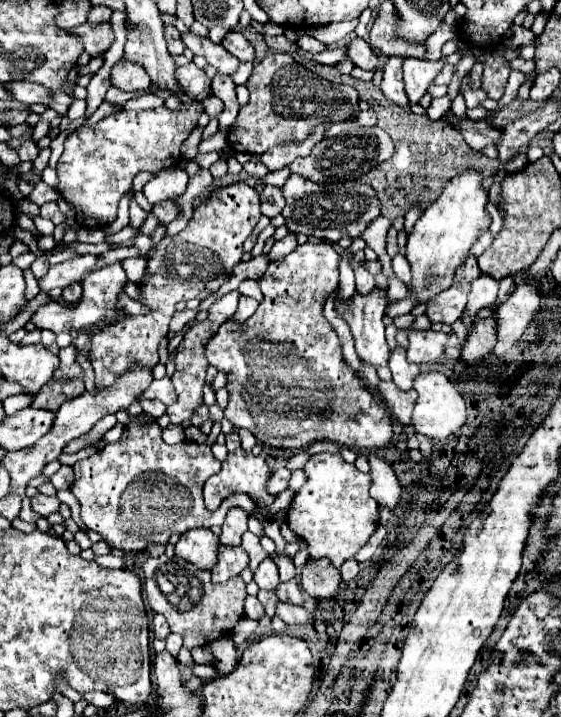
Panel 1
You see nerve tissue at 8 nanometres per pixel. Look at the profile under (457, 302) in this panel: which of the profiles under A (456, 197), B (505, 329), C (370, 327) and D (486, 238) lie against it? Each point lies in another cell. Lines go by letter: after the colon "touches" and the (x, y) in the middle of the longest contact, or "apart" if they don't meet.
A: touches (440, 292)
B: apart
C: apart
D: apart

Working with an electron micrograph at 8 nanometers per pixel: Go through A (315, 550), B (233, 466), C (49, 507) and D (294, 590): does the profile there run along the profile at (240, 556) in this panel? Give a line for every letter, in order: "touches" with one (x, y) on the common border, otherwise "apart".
A: apart
B: apart
C: apart
D: apart

